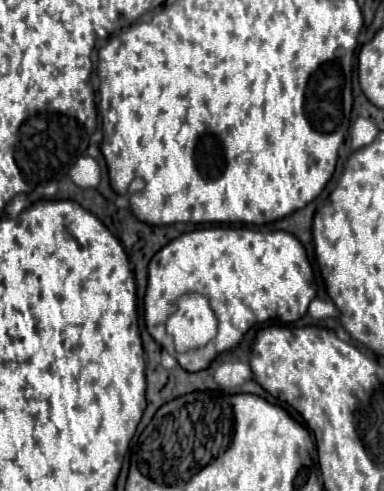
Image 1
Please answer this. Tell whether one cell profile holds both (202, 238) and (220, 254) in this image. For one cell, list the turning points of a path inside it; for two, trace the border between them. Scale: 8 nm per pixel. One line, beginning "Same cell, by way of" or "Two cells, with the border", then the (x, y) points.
Same cell, by way of (211, 248)

